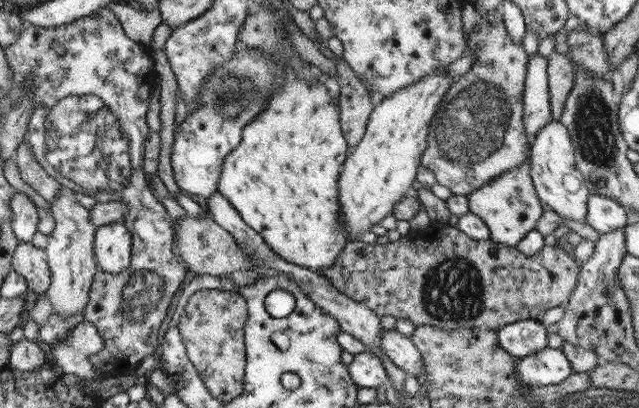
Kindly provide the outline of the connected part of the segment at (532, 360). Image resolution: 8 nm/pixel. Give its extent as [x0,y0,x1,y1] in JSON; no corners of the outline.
[515,347,571,388]

